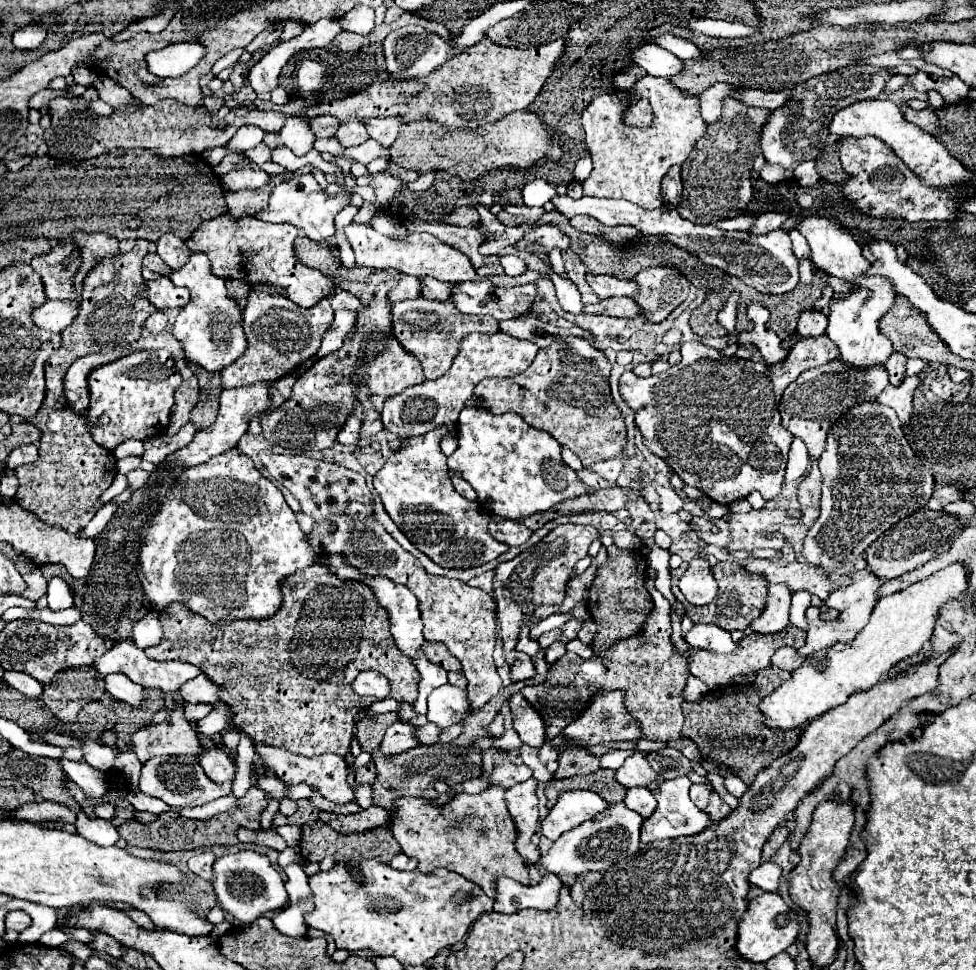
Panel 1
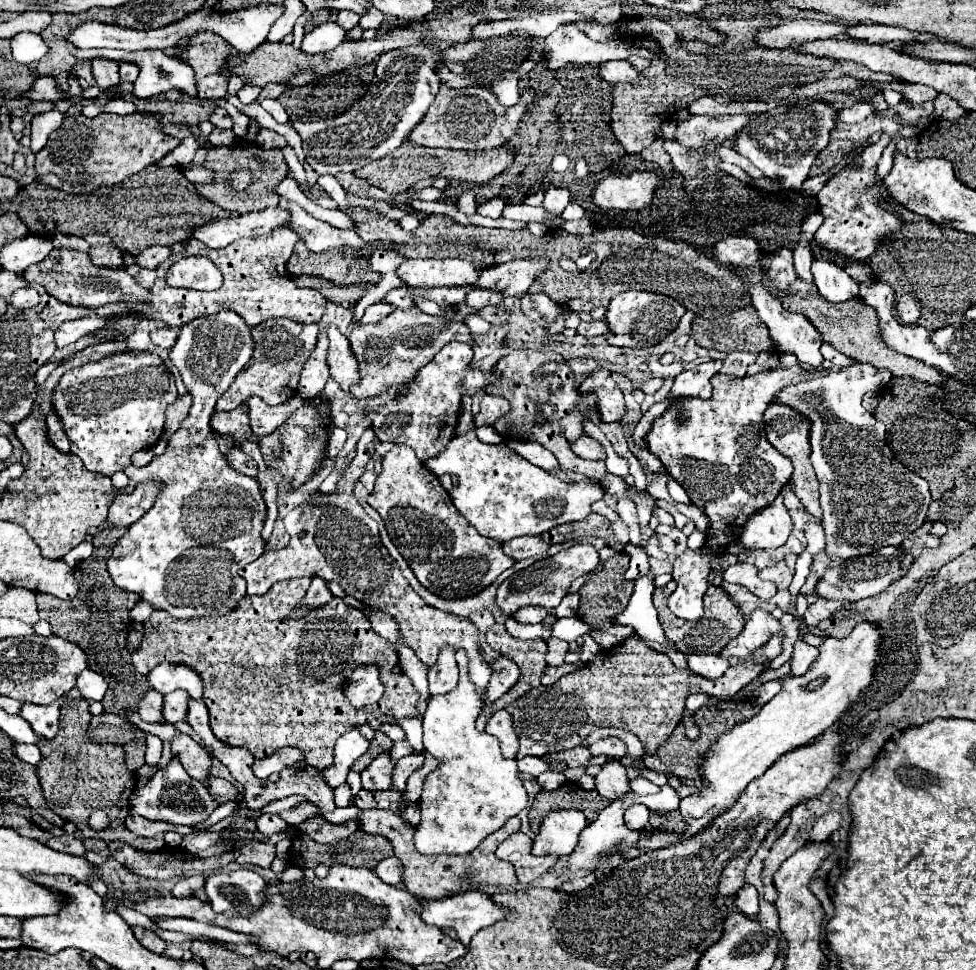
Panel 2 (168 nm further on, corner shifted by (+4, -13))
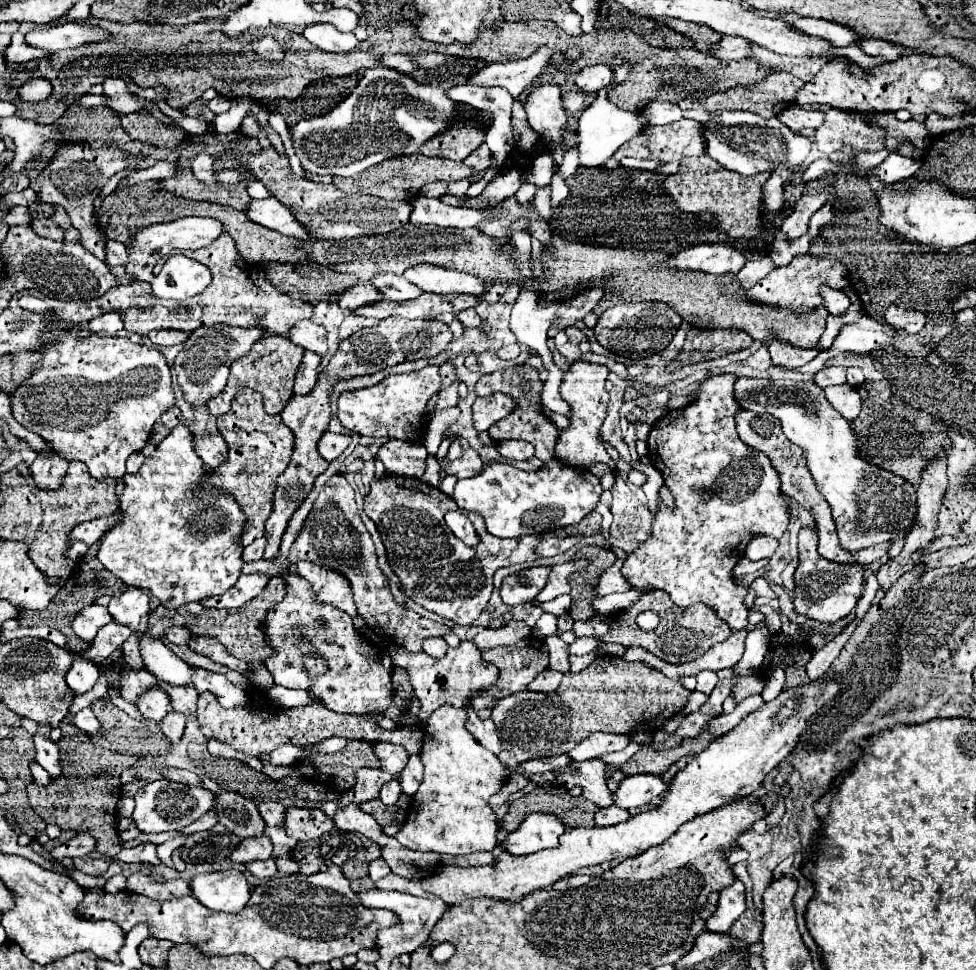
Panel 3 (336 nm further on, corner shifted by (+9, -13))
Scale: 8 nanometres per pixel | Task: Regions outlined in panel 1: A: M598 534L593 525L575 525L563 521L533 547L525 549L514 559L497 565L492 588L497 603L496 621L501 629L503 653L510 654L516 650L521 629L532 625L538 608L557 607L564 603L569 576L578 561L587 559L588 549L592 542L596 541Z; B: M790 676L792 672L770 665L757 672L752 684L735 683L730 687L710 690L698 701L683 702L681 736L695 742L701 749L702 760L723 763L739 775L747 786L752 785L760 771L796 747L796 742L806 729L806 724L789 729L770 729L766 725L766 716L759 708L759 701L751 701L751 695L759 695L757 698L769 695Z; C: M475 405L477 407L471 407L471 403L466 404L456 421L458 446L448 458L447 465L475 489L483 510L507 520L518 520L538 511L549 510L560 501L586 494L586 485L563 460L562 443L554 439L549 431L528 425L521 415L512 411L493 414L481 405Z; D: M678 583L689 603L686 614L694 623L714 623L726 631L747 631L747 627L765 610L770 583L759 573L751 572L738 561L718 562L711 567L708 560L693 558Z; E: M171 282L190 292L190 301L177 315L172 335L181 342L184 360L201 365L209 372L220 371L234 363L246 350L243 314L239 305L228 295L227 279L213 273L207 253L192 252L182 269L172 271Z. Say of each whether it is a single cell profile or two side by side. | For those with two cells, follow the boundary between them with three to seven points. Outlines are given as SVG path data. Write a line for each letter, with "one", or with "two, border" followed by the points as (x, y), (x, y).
A: one
B: one
C: one
D: two, border (711, 567), (710, 573), (717, 585), (714, 598), (701, 605), (689, 603)
E: one

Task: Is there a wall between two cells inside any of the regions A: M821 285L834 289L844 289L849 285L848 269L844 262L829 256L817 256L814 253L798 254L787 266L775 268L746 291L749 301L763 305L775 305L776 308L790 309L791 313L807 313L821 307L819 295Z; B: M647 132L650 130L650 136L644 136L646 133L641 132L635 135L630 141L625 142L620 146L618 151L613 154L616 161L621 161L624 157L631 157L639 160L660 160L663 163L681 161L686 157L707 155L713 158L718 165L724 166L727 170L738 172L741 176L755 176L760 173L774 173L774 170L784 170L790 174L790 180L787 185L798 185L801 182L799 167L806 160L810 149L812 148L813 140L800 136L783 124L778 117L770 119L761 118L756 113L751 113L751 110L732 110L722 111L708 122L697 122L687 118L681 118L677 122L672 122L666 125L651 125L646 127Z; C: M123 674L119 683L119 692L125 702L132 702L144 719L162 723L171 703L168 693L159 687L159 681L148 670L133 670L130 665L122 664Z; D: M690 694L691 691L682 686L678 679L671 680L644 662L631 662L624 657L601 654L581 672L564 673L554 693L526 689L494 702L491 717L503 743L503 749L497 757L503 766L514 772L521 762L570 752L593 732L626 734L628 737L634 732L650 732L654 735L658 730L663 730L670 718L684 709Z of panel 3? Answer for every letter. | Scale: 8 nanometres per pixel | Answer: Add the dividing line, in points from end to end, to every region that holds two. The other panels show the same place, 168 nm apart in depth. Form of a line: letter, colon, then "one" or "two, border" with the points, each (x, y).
A: one
B: two, border (705, 123), (702, 136), (705, 140), (707, 154)
C: two, border (158, 685), (142, 693), (137, 698), (136, 704)
D: one

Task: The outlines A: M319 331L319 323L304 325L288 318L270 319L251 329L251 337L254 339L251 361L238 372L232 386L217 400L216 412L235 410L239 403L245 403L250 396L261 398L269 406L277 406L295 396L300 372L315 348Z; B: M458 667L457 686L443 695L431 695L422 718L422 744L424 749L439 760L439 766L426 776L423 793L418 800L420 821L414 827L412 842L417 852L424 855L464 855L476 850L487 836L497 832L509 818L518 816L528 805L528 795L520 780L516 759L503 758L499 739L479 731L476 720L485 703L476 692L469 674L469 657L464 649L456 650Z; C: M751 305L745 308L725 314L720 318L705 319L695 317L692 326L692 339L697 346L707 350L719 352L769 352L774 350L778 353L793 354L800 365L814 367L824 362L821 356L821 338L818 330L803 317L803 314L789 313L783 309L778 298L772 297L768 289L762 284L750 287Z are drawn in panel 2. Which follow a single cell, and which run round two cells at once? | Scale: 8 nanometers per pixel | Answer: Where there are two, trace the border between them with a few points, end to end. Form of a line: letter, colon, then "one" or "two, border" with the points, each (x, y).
A: one
B: one
C: two, border (752, 304), (759, 319), (767, 328), (767, 333), (774, 348)

